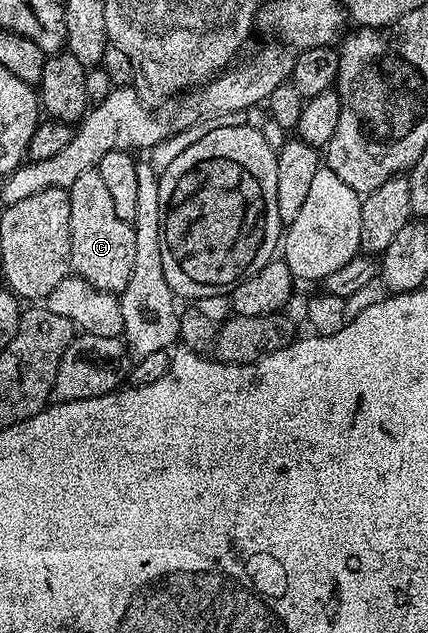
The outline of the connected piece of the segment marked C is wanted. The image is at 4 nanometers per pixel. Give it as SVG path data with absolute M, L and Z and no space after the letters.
M97 168L84 171L76 183L69 187L70 195L70 267L77 276L90 282L95 289L103 289L105 293L121 294L133 271L133 260L136 257L136 235L133 224L120 215L116 215L116 207L106 184L100 180Z

